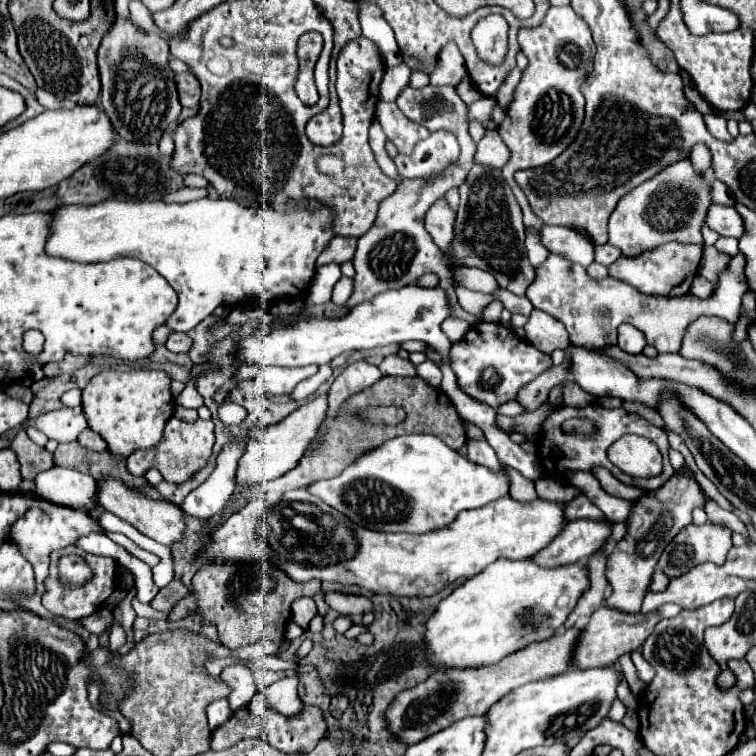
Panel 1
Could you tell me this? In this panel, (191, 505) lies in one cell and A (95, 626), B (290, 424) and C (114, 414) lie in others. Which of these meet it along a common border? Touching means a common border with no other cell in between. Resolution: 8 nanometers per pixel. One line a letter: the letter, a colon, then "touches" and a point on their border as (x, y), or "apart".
A: apart
B: touches (242, 453)
C: apart

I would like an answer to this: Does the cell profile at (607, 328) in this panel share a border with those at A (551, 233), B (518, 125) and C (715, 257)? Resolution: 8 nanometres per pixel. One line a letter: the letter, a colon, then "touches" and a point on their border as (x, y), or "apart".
A: touches (568, 258)
B: touches (543, 261)
C: touches (720, 272)

